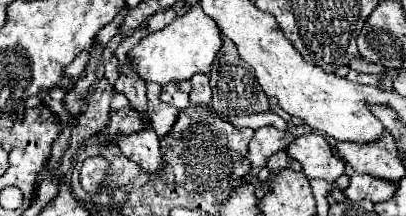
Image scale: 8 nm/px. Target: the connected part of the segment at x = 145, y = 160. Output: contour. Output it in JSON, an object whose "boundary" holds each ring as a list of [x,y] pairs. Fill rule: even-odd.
{"boundary":[[[146,129],[146,131],[138,131],[138,133],[130,133],[130,135],[122,135],[122,139],[118,139],[116,143],[122,153],[140,163],[142,169],[146,169],[148,173],[160,173],[162,167],[162,157],[160,157],[160,137]]]}

